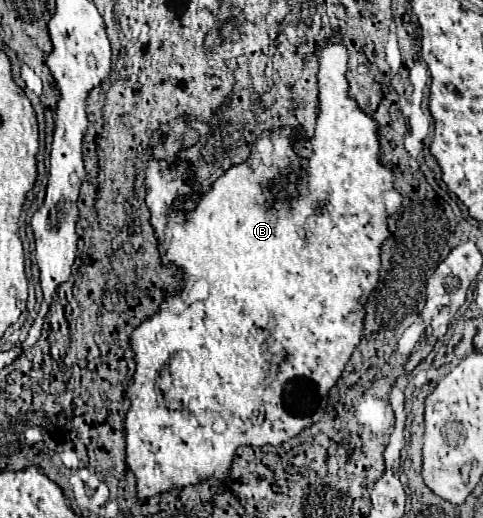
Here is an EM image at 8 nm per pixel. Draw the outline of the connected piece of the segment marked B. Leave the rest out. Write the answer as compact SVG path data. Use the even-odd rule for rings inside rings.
M340 27L332 29L332 35L318 47L318 117L316 117L316 127L314 127L314 135L310 137L310 145L312 145L312 155L306 161L308 167L308 181L300 180L297 185L290 183L290 186L275 187L289 192L293 196L297 194L298 201L293 201L290 211L270 210L268 207L271 202L270 187L272 184L280 184L286 181L288 173L292 169L298 169L300 159L292 149L292 137L290 137L290 129L282 127L272 132L266 132L261 135L258 143L253 147L252 153L248 160L240 165L232 165L222 177L218 177L208 191L204 191L196 203L194 209L186 211L186 209L176 209L172 207L172 201L176 199L186 199L188 195L192 195L196 191L196 177L192 171L192 163L190 161L176 161L176 163L168 163L164 159L150 159L148 161L148 171L146 171L146 179L144 179L144 187L146 187L146 205L150 209L150 225L154 227L154 235L158 239L158 251L160 251L160 259L162 265L176 265L182 271L182 281L184 287L180 293L170 293L164 295L164 301L158 307L158 313L144 319L130 335L130 347L134 351L134 361L136 361L136 371L132 375L132 381L126 389L126 395L130 399L130 409L124 417L124 441L126 441L126 467L134 473L136 477L136 497L140 501L146 501L158 493L166 493L174 487L188 487L188 485L198 485L206 479L218 479L224 481L228 477L228 471L232 467L232 459L236 455L236 449L242 445L282 445L284 441L296 437L302 429L312 427L314 423L318 423L328 407L328 391L336 385L336 381L342 377L344 367L348 365L352 351L358 347L358 343L364 337L364 315L366 315L366 303L368 303L368 295L376 289L378 281L380 281L380 247L382 243L390 237L388 231L388 213L384 207L384 191L390 191L394 185L394 175L390 171L390 167L382 165L380 161L380 135L378 135L378 123L374 121L372 115L364 113L358 103L348 95L348 79L346 79L346 63L348 63L348 51L344 47L342 41L342 33ZM324 201L332 205L330 213L322 213L322 215L312 215L312 205ZM298 227L306 227L308 233L308 241L302 243L302 239L298 237ZM232 275L244 275L242 281L230 283Z

